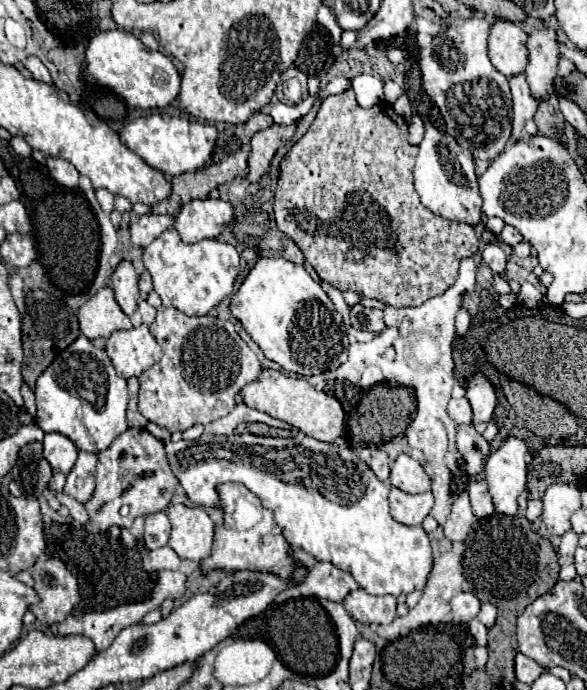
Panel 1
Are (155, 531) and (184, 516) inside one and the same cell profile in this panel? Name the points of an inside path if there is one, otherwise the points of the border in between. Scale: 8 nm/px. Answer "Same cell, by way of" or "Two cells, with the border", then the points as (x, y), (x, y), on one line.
Two cells, with the border (166, 511), (171, 523), (170, 540), (168, 541), (168, 544)

